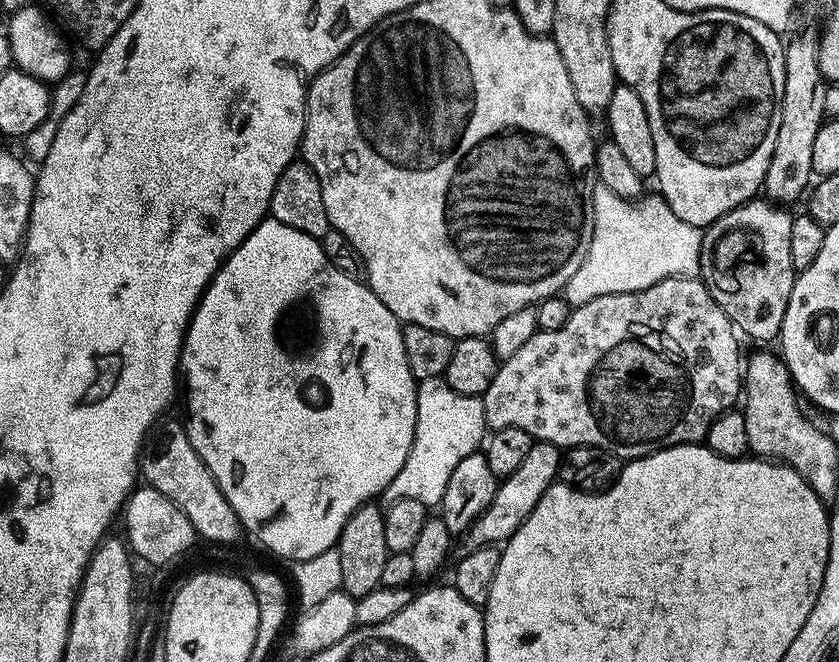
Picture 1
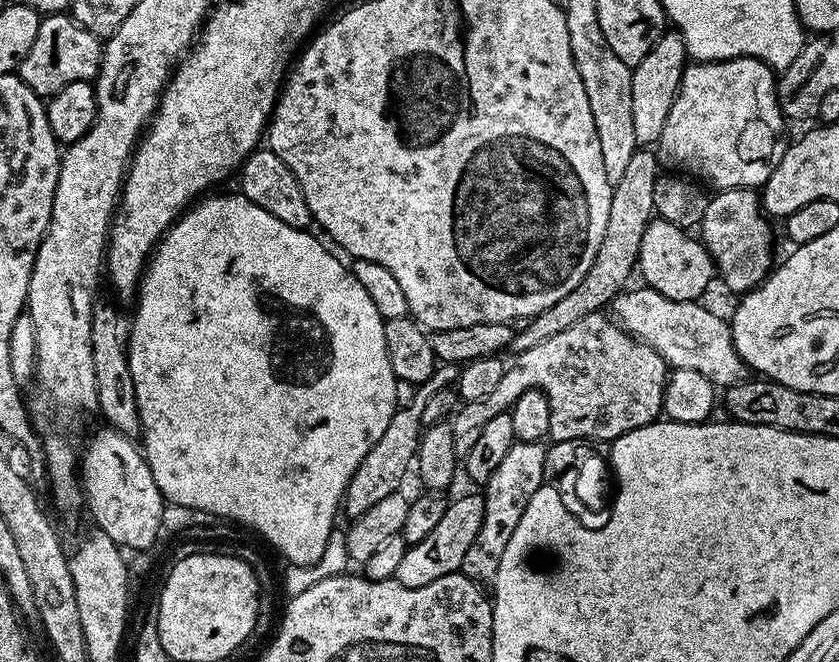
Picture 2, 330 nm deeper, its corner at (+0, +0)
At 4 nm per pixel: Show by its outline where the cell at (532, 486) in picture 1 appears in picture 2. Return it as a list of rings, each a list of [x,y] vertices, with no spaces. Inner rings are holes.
[[[483,495],[460,496],[456,501],[453,499],[449,503],[446,514],[442,514],[438,526],[434,526],[434,530],[430,530],[430,534],[426,534],[422,542],[406,548],[394,579],[407,588],[417,588],[430,586],[430,582],[451,572],[459,572],[466,550],[470,547],[470,542],[474,542],[474,537],[478,535],[478,526],[482,526],[483,513]]]

